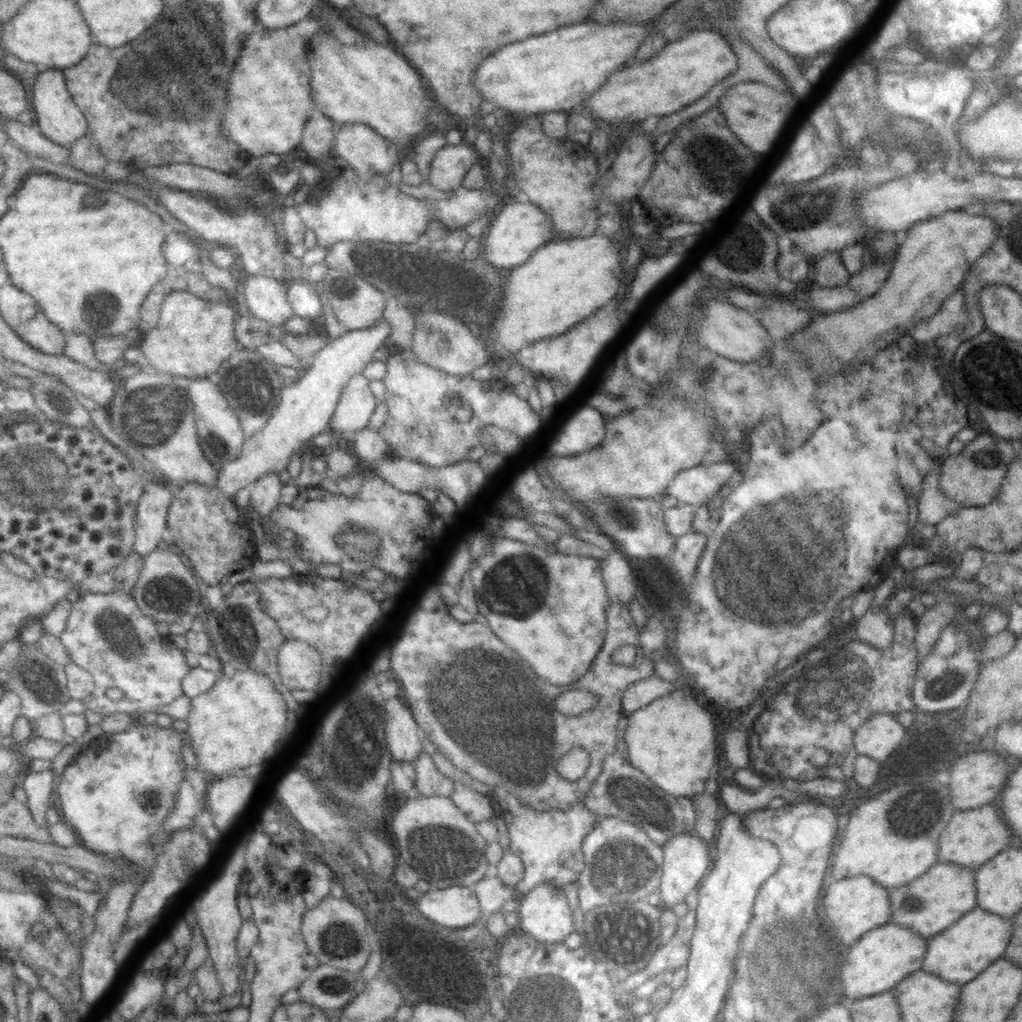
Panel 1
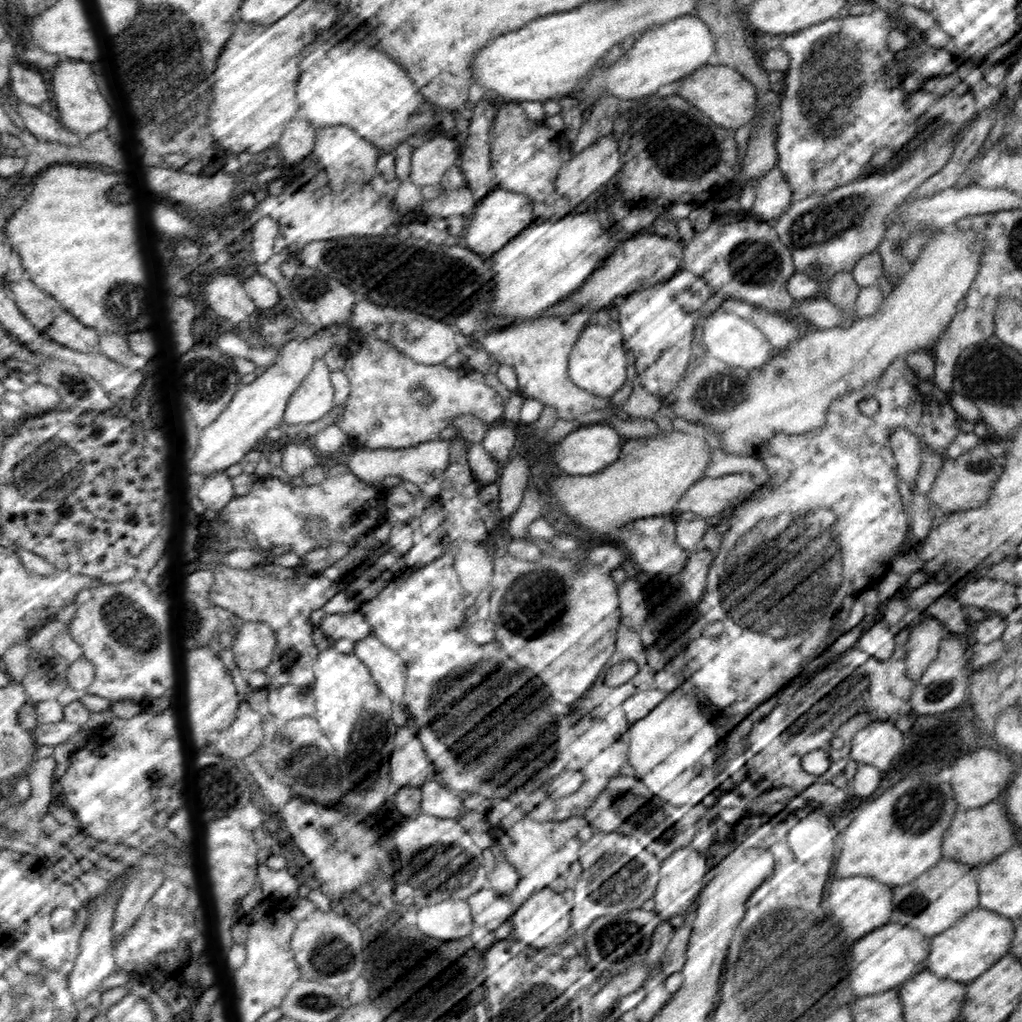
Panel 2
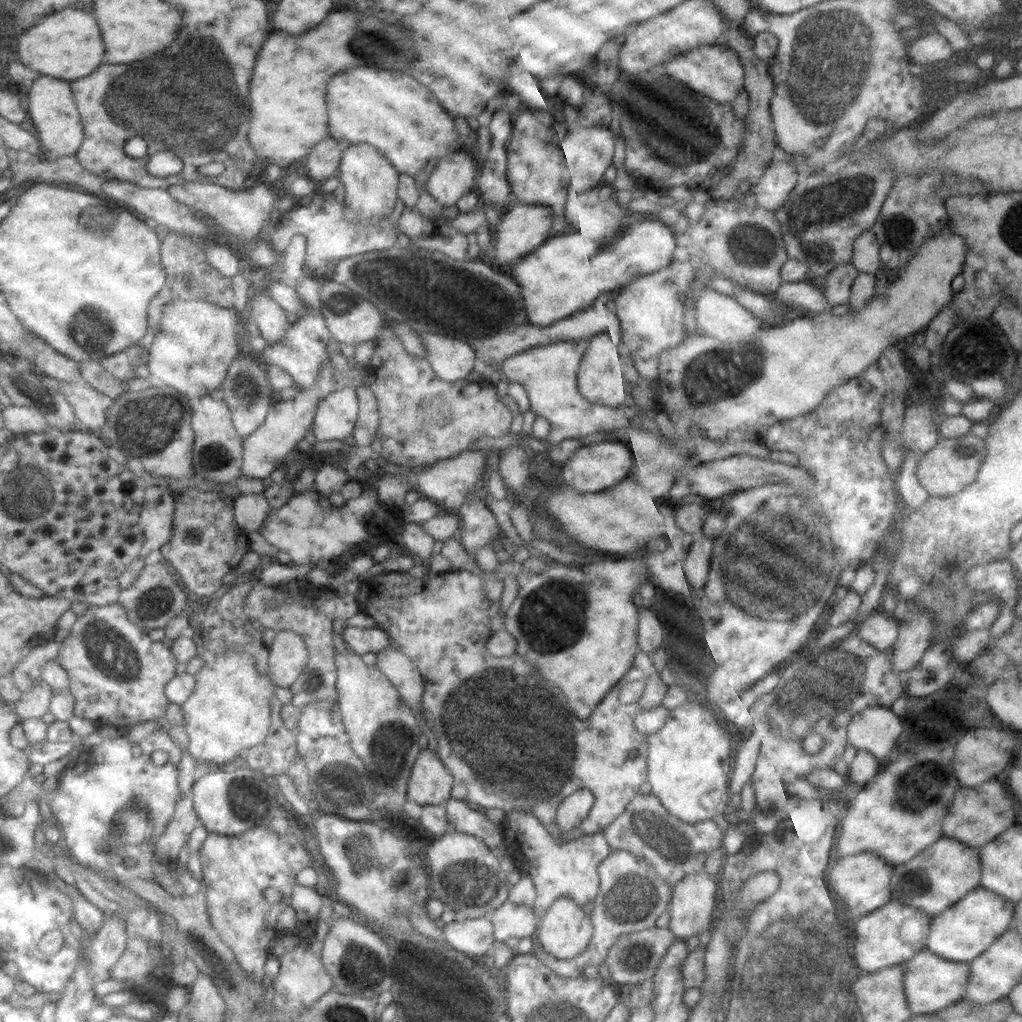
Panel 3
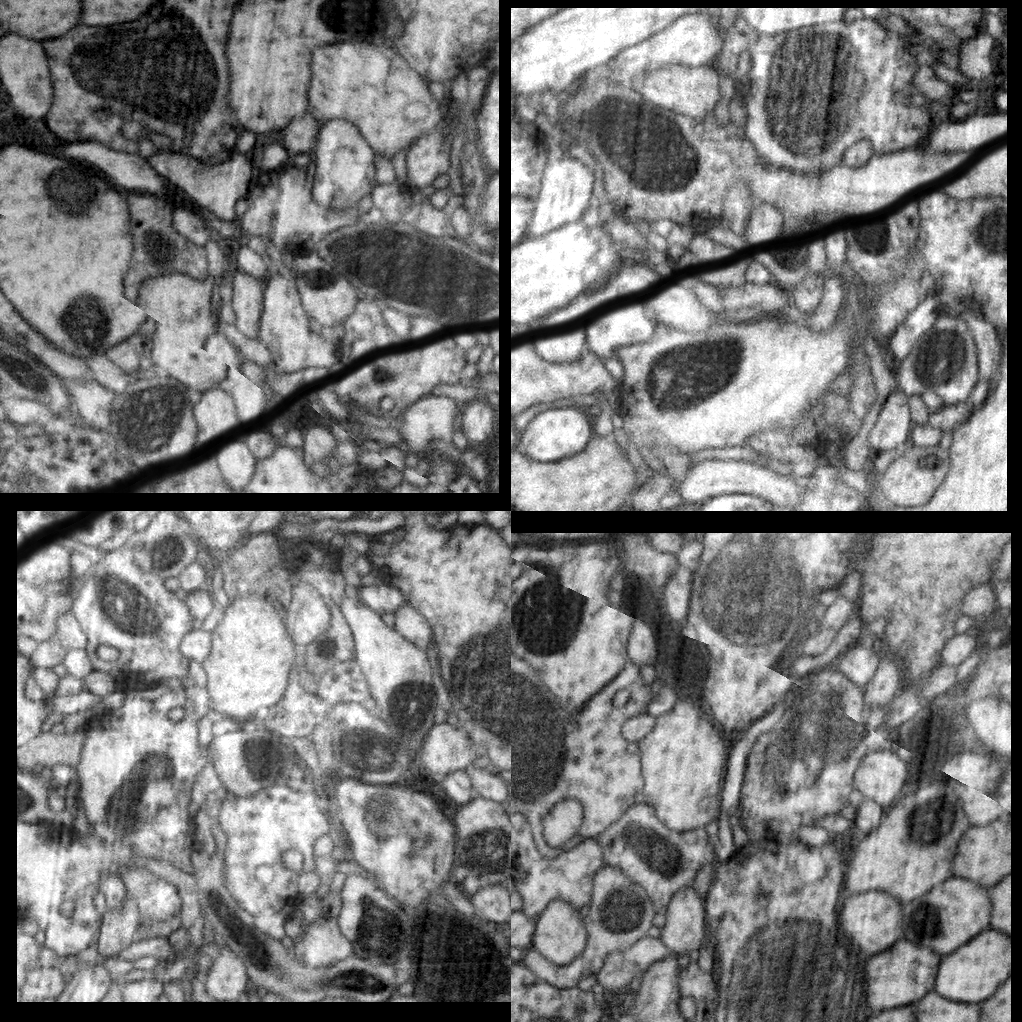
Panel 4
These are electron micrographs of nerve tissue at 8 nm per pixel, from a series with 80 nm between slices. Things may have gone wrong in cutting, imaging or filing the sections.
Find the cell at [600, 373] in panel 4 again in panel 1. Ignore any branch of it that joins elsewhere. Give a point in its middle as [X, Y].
[575, 365]

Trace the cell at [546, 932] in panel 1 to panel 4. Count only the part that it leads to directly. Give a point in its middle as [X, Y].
[559, 935]

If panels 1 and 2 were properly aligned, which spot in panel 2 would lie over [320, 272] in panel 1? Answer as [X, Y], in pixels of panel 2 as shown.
[288, 268]

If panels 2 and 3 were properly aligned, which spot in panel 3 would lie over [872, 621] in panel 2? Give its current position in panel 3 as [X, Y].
[870, 603]

